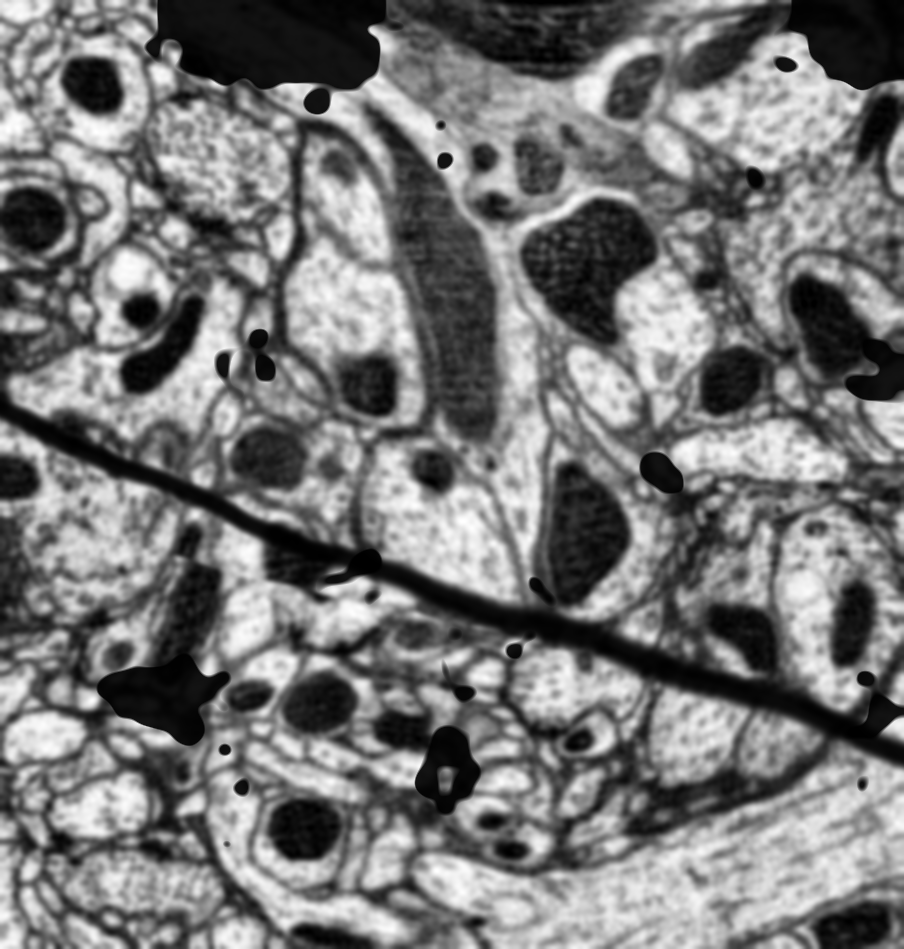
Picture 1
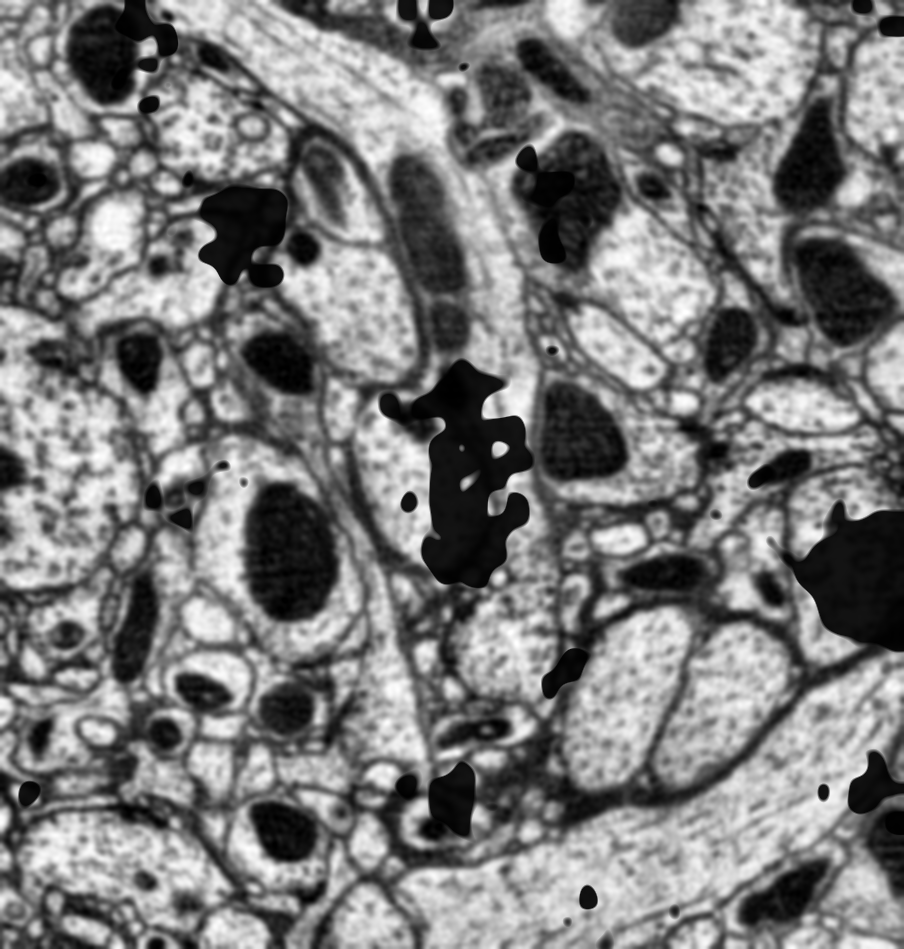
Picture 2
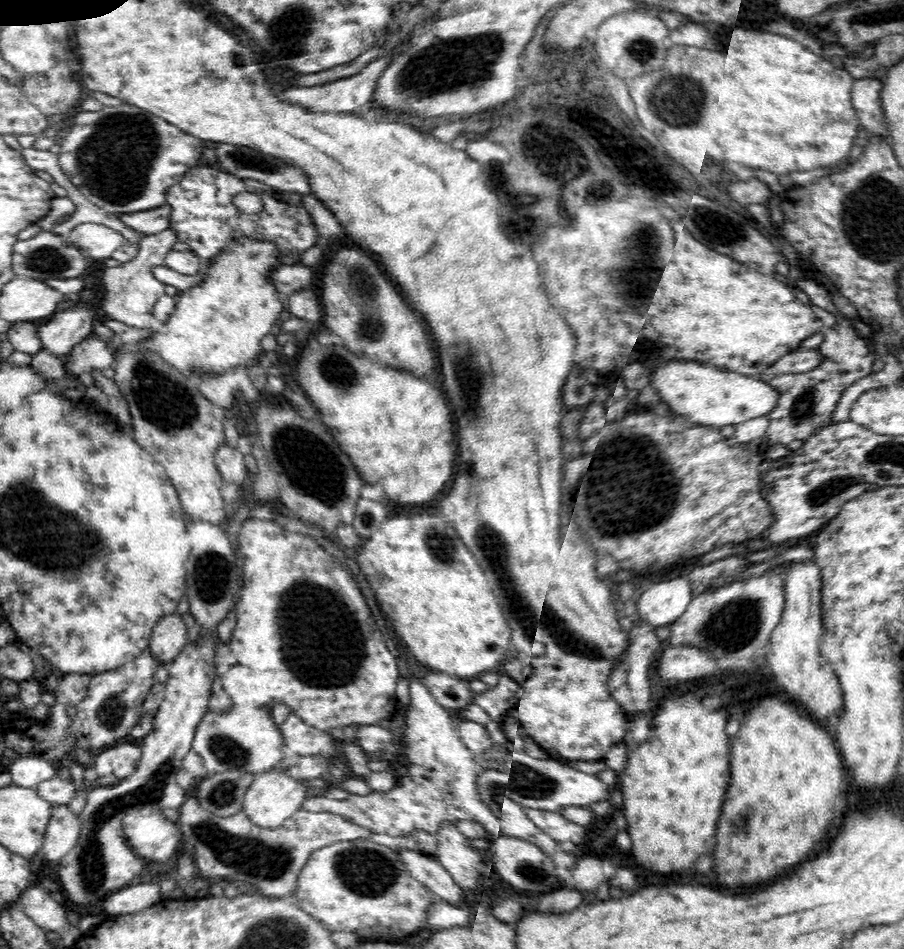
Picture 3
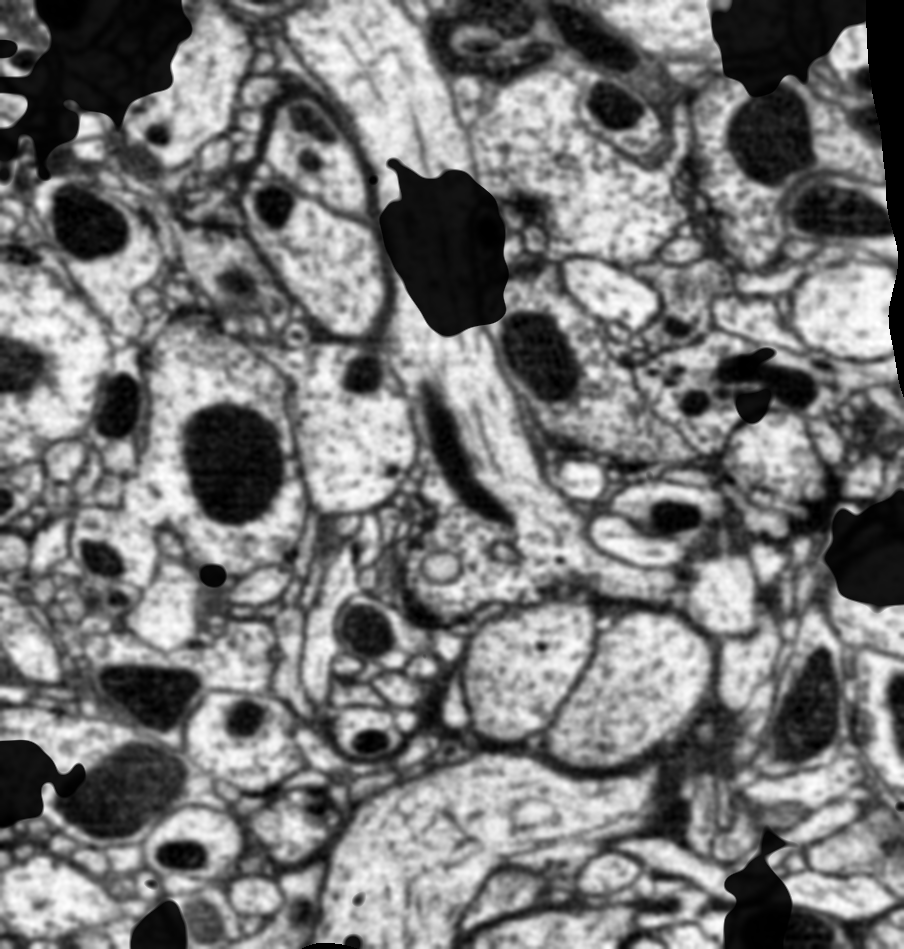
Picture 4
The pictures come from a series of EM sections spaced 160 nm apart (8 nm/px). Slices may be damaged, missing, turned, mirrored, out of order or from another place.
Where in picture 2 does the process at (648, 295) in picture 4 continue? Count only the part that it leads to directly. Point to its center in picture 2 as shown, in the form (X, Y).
(613, 346)

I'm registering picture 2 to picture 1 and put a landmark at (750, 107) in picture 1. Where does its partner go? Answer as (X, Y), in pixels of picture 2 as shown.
(690, 63)

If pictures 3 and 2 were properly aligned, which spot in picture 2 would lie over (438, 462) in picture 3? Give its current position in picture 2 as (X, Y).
(413, 352)

